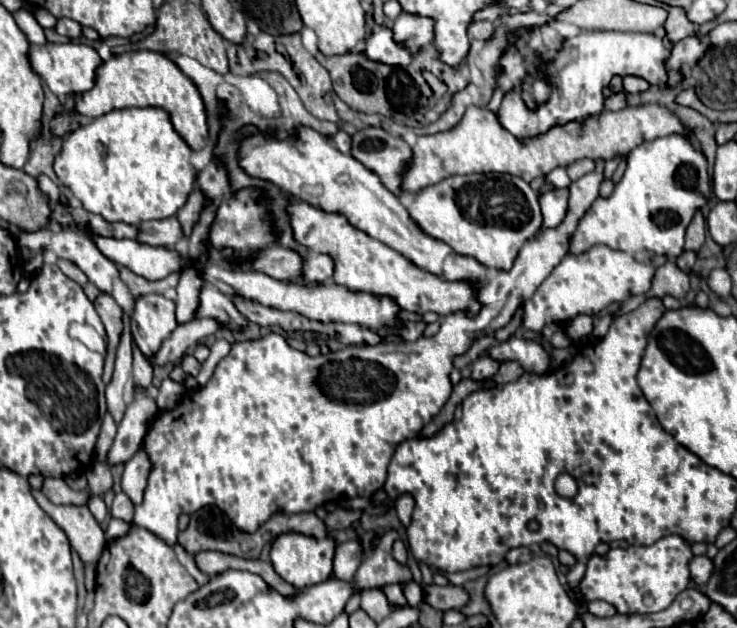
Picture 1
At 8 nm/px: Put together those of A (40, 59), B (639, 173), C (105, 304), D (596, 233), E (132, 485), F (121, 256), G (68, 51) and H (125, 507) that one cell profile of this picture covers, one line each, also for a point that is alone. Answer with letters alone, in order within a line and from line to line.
A G
B D
C
E
F
H

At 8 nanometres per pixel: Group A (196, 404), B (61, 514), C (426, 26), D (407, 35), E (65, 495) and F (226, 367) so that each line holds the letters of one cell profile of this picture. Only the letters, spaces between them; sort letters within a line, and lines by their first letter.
A F
B
C D
E

